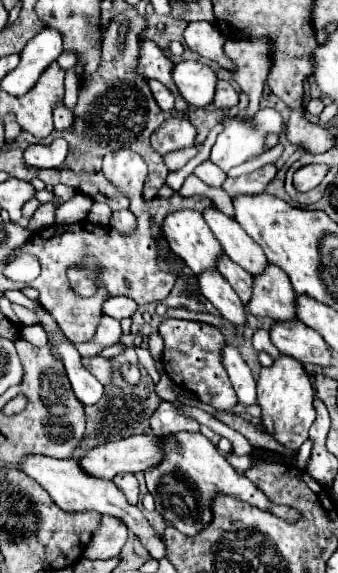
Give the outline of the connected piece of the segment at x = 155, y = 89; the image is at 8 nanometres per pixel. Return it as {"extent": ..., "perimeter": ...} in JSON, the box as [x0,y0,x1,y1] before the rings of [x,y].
{"extent":[148,80,174,112],"perimeter":[[[148,80],[148,86],[150,86],[152,96],[156,98],[156,104],[160,106],[160,110],[170,112],[174,108],[174,94],[162,82],[156,82],[156,80]]]}

